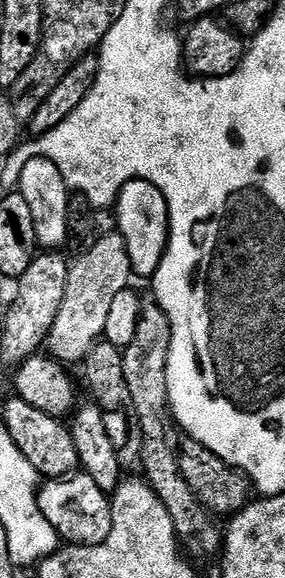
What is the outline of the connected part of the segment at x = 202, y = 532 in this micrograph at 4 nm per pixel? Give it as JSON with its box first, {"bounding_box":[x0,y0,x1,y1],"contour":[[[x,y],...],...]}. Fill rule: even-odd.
{"bounding_box":[123,300,222,553],"contour":[[[146,300],[141,303],[140,322],[138,331],[134,334],[134,342],[130,342],[128,348],[123,349],[124,361],[126,362],[126,386],[130,386],[130,398],[132,399],[131,411],[136,412],[138,426],[142,430],[144,442],[142,444],[141,463],[144,468],[146,479],[150,487],[162,498],[166,510],[170,510],[170,518],[176,527],[176,535],[189,540],[192,544],[197,544],[204,552],[219,553],[222,548],[222,528],[215,524],[213,513],[207,508],[203,508],[190,486],[186,484],[186,478],[182,476],[182,466],[180,465],[180,454],[178,451],[178,428],[174,423],[172,410],[168,402],[168,382],[166,380],[166,370],[168,369],[168,359],[170,358],[170,342],[172,341],[172,327],[169,319],[162,311],[160,304],[154,300]]]}

